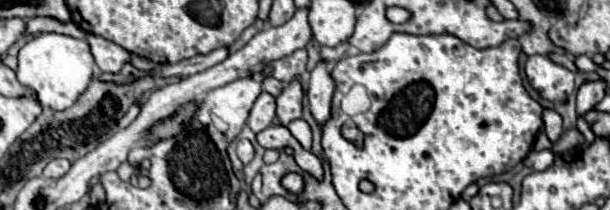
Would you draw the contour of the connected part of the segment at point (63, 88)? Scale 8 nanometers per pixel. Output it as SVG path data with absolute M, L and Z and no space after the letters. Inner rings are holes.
M40 33L32 37L18 53L16 77L20 83L36 93L42 107L62 111L70 107L88 87L94 75L94 57L84 39L74 39L62 33Z

